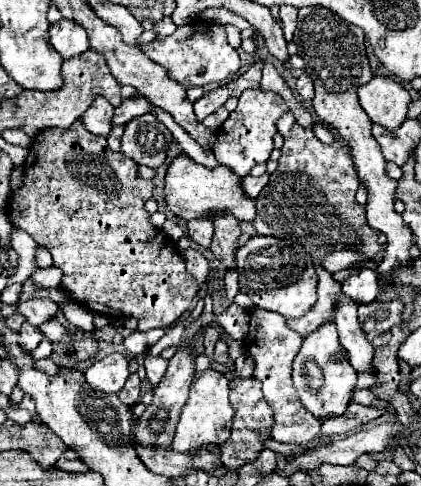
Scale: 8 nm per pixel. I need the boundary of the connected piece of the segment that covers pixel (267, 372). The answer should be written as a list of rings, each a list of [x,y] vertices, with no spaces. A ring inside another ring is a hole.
[[[254,307],[250,311],[250,333],[246,337],[246,351],[252,355],[256,363],[254,377],[262,383],[264,397],[274,409],[272,439],[280,443],[294,443],[294,445],[304,445],[320,433],[320,421],[314,419],[314,415],[310,415],[302,407],[302,403],[298,403],[298,393],[294,391],[290,379],[292,361],[300,351],[300,345],[302,345],[302,337],[286,327],[286,319],[282,315],[274,315],[272,311],[264,311],[260,307]]]

